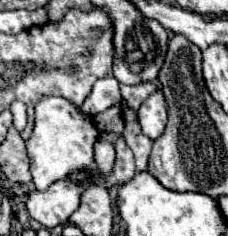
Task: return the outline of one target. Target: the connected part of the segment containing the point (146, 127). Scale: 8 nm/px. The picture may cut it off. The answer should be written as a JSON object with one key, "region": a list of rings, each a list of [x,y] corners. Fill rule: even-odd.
{"region":[[[156,90],[138,110],[142,133],[152,140],[162,136],[166,126],[166,100],[160,90]]]}

